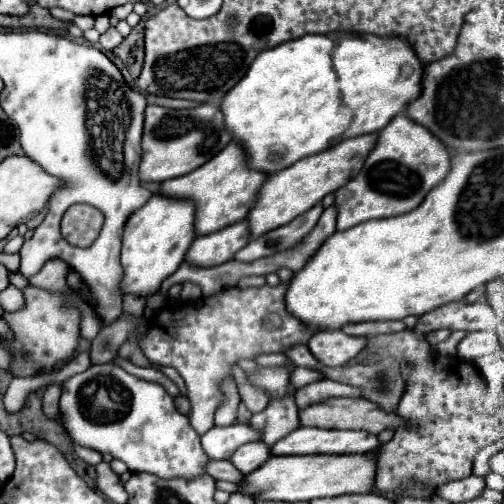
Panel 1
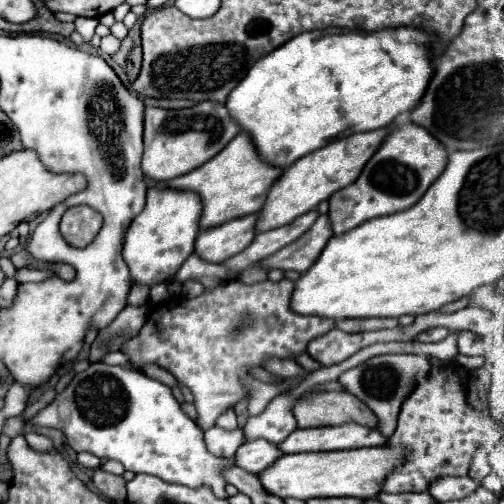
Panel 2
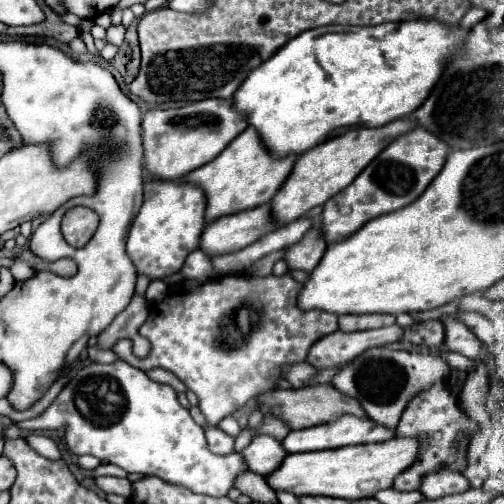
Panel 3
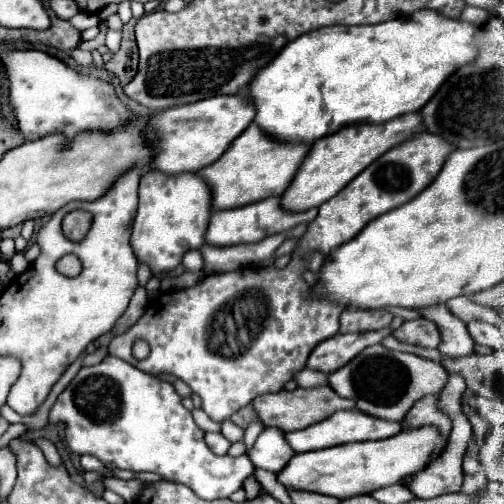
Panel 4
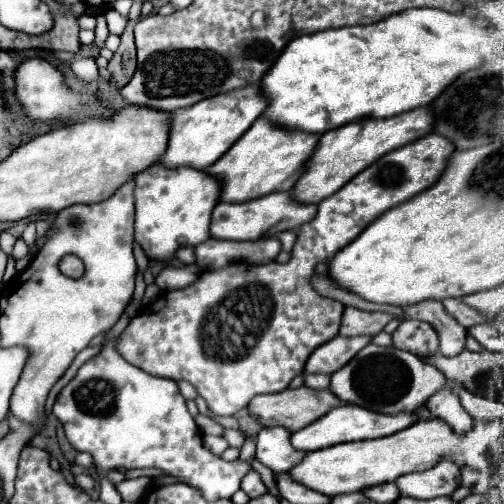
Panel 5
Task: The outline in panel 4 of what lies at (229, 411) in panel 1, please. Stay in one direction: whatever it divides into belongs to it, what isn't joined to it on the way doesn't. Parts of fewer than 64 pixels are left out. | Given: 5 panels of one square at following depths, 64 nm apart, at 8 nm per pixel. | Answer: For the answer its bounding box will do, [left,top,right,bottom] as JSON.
[222,420,244,442]

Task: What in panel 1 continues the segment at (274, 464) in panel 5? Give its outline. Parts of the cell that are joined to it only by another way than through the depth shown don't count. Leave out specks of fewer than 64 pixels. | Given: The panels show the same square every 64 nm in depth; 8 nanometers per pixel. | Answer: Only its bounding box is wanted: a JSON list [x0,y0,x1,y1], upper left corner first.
[230,440,272,474]

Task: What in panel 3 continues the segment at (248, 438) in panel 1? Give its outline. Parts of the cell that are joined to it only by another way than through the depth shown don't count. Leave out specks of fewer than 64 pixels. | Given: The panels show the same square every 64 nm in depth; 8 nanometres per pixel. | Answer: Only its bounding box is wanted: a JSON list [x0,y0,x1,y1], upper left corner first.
[206,428,234,454]

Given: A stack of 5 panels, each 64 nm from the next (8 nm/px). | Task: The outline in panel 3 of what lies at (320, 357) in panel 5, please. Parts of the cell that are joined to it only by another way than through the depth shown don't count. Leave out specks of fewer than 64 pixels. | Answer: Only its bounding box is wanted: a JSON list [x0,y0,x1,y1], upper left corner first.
[308,324,404,370]

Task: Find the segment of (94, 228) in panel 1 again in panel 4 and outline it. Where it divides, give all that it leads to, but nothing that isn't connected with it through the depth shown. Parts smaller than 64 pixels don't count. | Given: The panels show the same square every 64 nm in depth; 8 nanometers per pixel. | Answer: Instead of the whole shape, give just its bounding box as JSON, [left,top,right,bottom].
[62,210,90,240]

